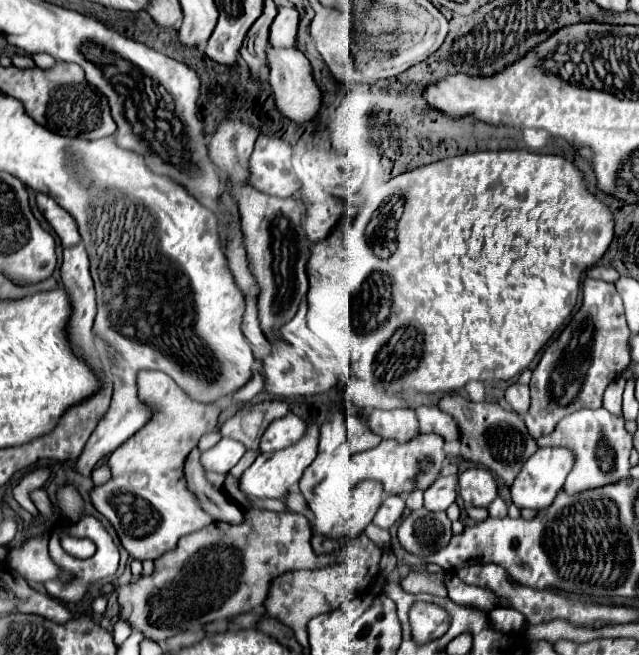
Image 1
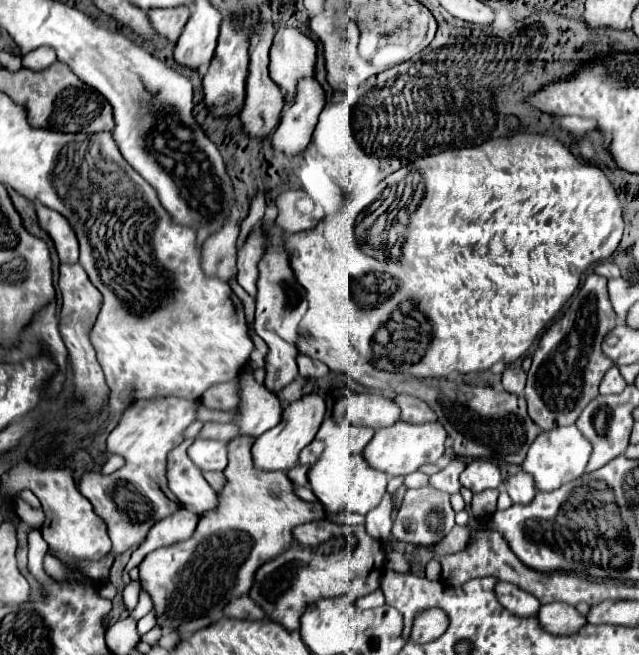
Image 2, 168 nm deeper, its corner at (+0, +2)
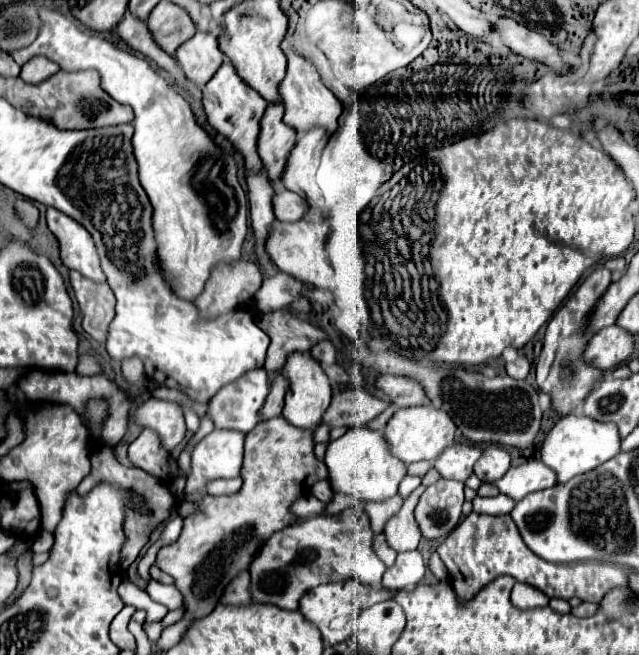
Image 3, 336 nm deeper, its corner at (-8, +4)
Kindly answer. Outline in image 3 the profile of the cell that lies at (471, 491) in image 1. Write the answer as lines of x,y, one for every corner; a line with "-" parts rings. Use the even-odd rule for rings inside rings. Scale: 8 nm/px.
486,447
482,457
474,465
474,473
480,481
492,483
510,469
510,455
502,447

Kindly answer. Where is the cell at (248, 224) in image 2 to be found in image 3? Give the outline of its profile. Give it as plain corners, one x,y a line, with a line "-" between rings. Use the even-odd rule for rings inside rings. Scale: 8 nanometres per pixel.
230,59
224,61
224,65
218,69
218,73
204,85
202,89
204,97
202,97
202,105
208,117
208,123
222,133
230,143
234,143
234,147
244,155
246,159
246,167
250,171
260,171
262,169
262,161
256,153
256,141
260,135
260,119
268,107
268,103
258,97
258,93
250,87
246,87
244,81
240,81
240,77
234,73
234,65
230,65

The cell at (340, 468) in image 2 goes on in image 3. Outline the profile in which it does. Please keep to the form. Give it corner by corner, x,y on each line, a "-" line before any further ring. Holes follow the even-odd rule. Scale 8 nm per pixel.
368,425
350,427
342,437
328,443
324,463
328,465
332,489
348,493
364,501
382,501
398,491
398,483
406,477
406,465
390,453
384,433
368,429

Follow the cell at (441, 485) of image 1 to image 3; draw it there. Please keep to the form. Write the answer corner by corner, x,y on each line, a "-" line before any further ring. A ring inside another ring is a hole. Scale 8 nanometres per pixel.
452,443
442,457
434,461
434,467
438,473
446,479
456,479
456,481
466,481
472,473
474,463
482,455
482,449
470,443

